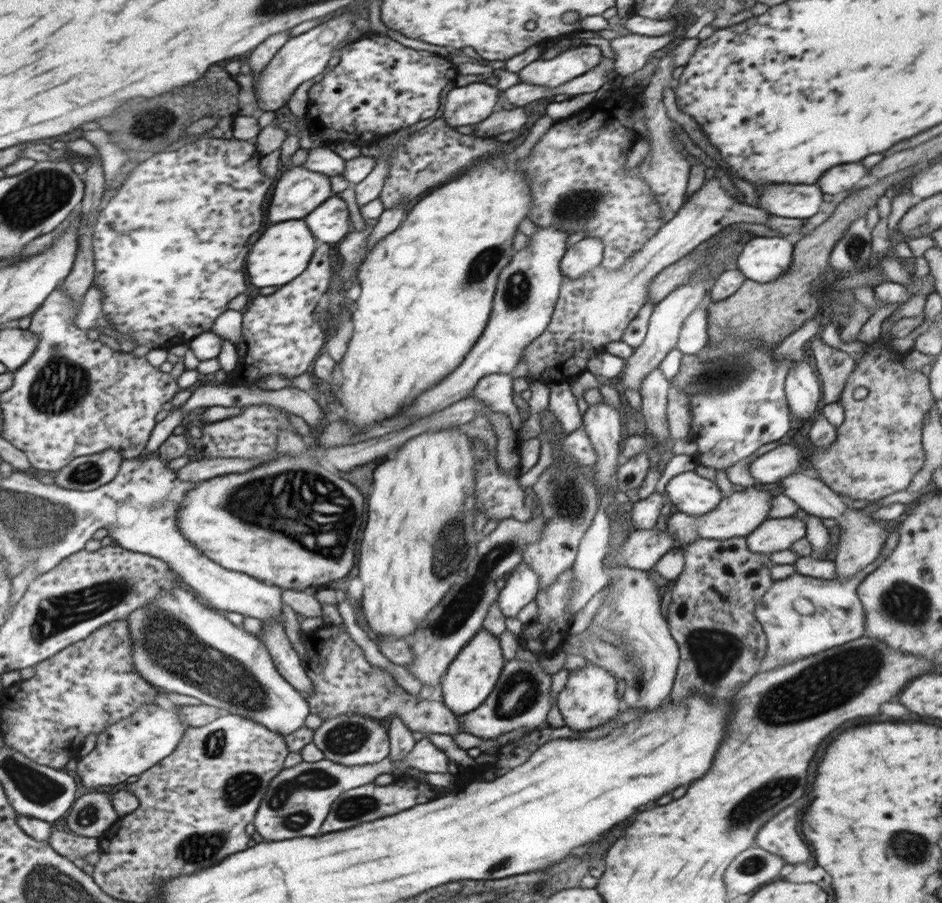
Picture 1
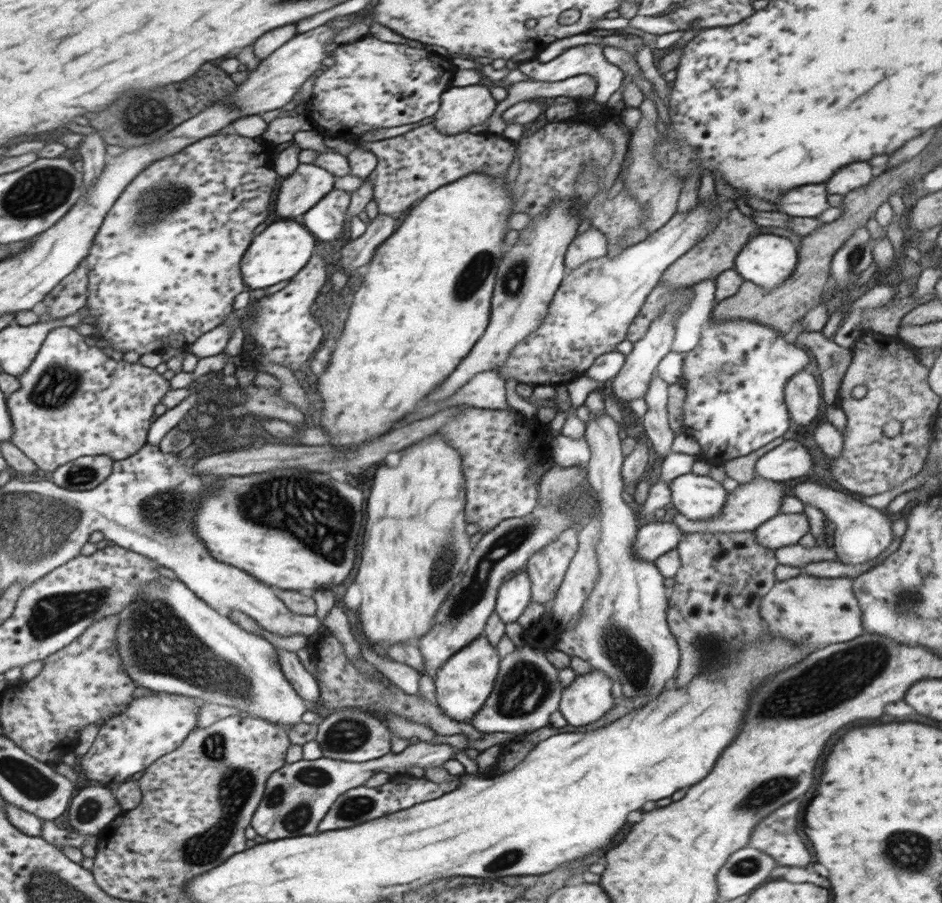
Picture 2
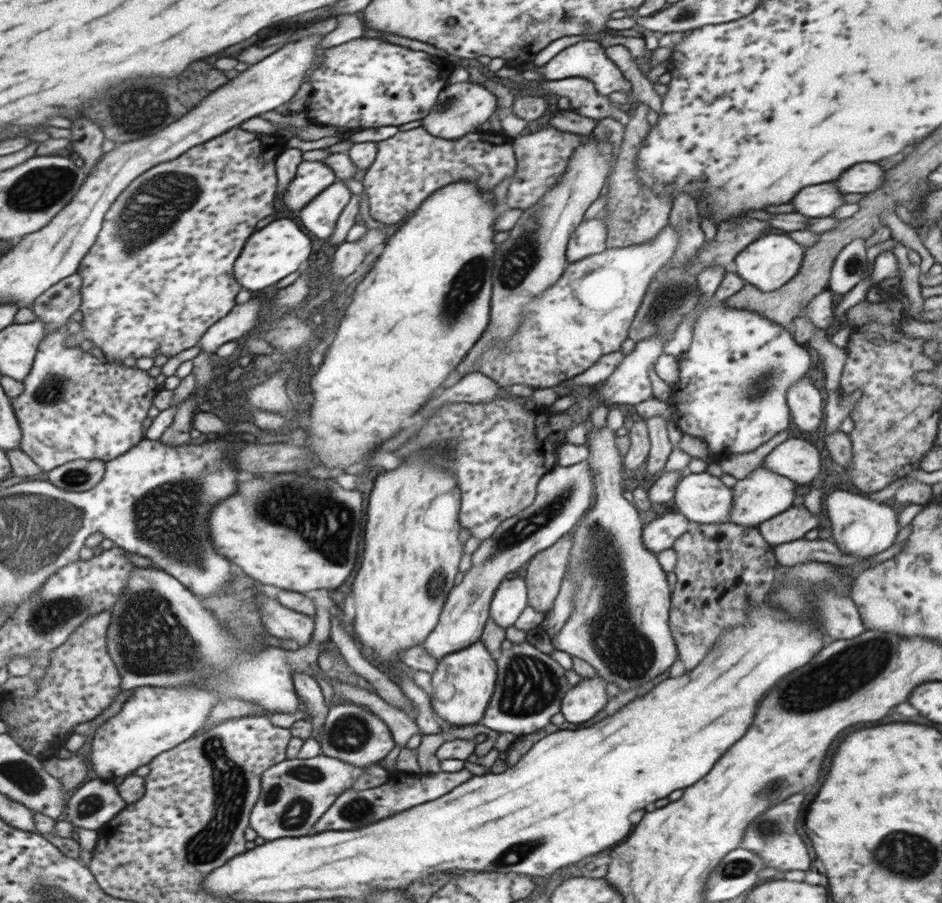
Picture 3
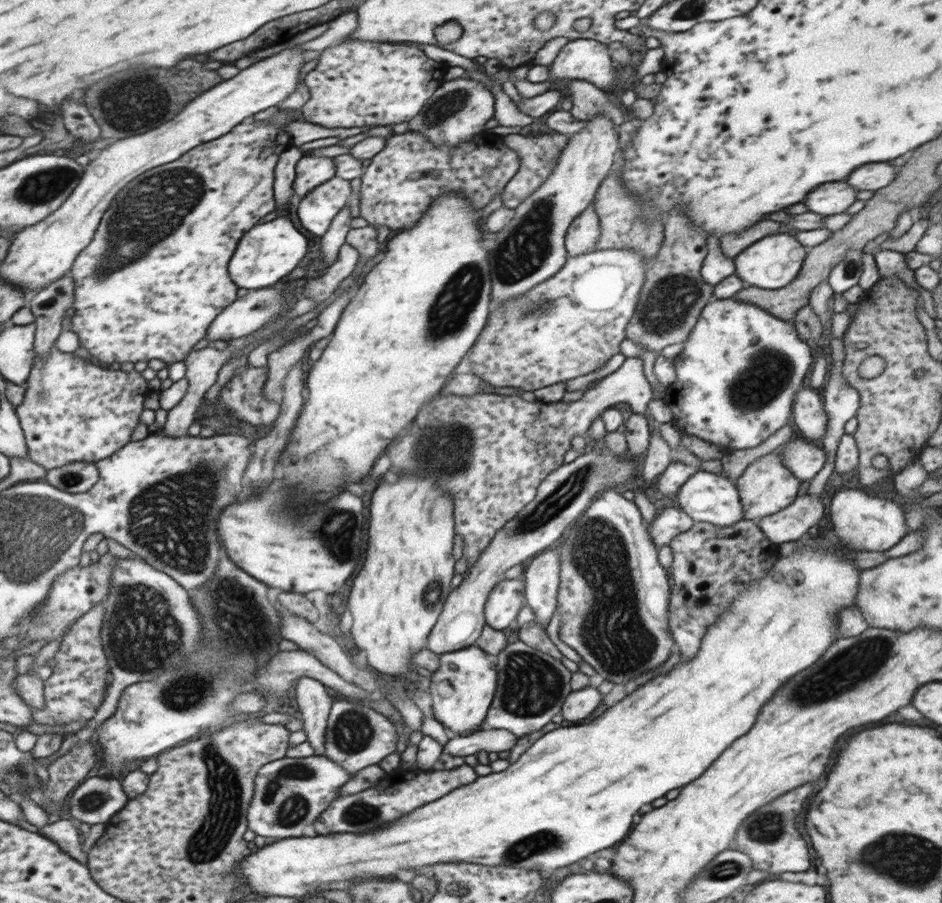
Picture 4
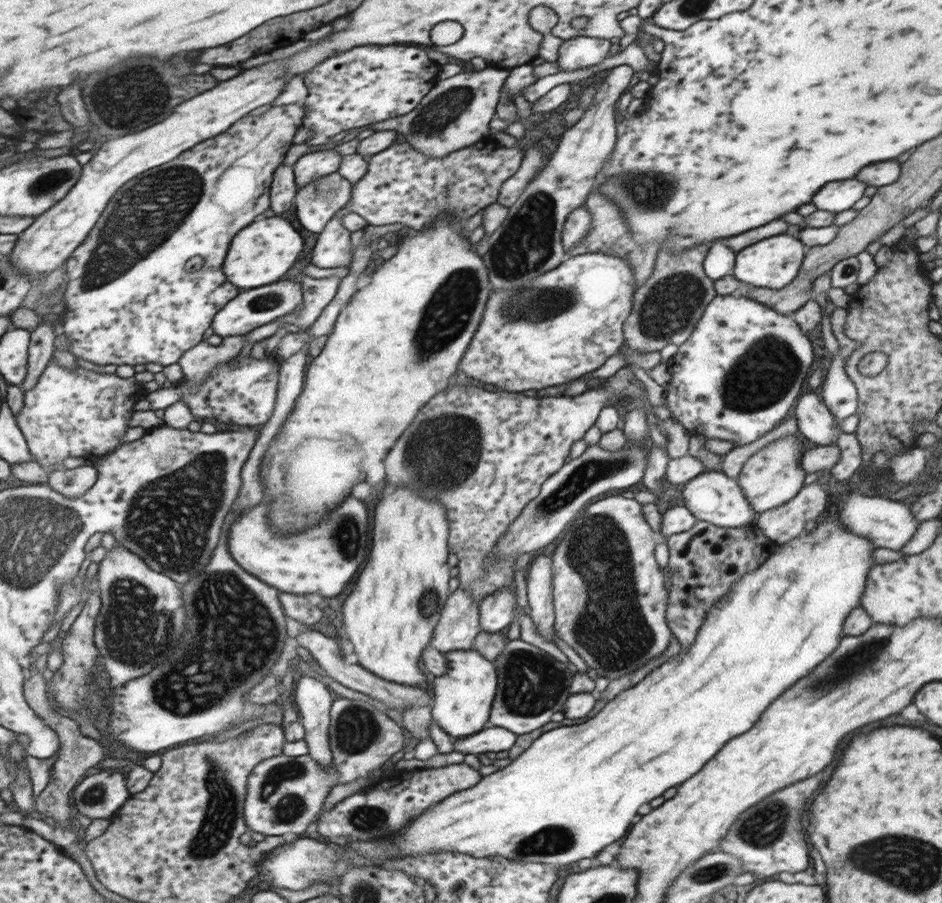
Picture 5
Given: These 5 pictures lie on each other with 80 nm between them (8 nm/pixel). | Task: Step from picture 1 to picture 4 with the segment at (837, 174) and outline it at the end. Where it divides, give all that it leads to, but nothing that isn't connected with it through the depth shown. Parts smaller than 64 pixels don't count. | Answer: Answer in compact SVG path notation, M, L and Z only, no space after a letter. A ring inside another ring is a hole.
M873 162L863 164L860 168L853 170L845 178L847 184L856 190L874 190L882 189L888 186L894 180L897 173L896 167L889 162Z

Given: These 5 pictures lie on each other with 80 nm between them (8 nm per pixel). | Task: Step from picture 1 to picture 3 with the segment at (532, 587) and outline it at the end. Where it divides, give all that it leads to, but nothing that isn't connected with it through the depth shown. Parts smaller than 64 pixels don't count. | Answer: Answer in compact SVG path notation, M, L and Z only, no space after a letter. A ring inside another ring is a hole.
M520 577L504 579L492 597L489 616L502 628L514 625L528 605L527 584Z

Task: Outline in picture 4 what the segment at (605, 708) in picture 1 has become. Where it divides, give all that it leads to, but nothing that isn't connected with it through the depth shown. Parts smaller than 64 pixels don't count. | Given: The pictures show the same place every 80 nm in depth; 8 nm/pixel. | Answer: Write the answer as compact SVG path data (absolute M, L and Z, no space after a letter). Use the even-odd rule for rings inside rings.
M596 682L588 688L571 692L562 705L562 716L570 722L578 722L588 718L602 702L603 695L596 688Z

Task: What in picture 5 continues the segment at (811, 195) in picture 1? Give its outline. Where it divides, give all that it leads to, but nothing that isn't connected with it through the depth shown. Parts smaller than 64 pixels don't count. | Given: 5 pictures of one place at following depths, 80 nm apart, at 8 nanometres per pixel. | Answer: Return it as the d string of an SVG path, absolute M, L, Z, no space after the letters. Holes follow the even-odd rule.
M855 178L829 182L814 194L812 204L820 211L842 213L864 196L866 187Z

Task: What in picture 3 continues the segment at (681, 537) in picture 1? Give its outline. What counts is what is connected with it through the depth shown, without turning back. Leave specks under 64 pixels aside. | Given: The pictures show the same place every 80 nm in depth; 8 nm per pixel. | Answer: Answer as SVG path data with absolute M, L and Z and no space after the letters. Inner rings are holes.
M761 465L744 480L740 480L733 487L733 503L727 522L733 522L740 526L758 527L761 522L784 512L791 507L796 498L796 483L782 477L776 472L771 472Z

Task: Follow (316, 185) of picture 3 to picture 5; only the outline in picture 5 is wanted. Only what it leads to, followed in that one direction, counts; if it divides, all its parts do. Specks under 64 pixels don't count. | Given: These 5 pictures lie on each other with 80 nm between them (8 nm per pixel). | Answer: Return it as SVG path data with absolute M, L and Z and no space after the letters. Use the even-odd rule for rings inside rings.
M320 148L301 156L292 166L297 188L337 172L342 160L341 156L336 151L332 151L332 148Z

